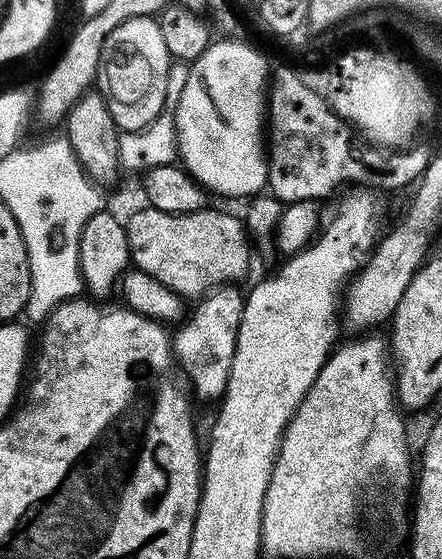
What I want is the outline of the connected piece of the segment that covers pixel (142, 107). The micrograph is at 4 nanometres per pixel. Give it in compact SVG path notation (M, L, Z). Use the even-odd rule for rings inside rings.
M151 16L125 20L109 35L109 42L110 53L112 50L117 57L123 58L123 66L104 65L102 67L101 82L103 78L104 84L107 85L107 90L105 89L107 107L120 131L144 130L162 115L159 113L162 112L163 105L168 105L167 80L173 74L173 70L171 70L171 64L173 65L172 54L165 46L165 39L159 27L159 22Z

